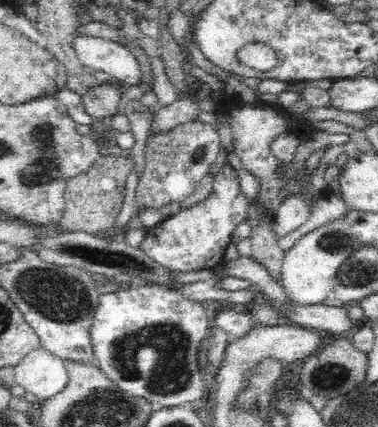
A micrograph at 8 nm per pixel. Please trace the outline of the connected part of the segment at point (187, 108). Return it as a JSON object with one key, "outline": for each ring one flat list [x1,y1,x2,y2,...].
{"outline":[[179,97,170,105,158,109,153,115,149,135,152,133,166,133,176,125,197,119,201,110,198,108,197,97]]}

